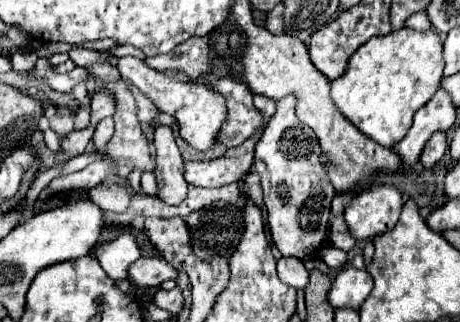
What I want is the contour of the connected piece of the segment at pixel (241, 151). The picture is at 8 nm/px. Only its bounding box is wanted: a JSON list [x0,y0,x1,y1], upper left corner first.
[185,132,261,188]

